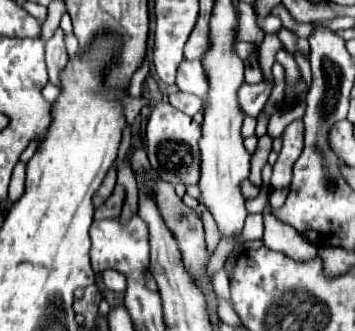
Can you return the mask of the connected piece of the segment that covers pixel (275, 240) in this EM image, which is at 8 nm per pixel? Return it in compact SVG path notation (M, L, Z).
M266 205L264 209L264 245L272 251L282 251L284 255L288 255L294 261L312 261L318 255L318 249L314 245L308 243L308 239L304 239L298 231L294 231L292 227L288 227L286 223L280 223L280 219L276 219L272 215L272 207Z

